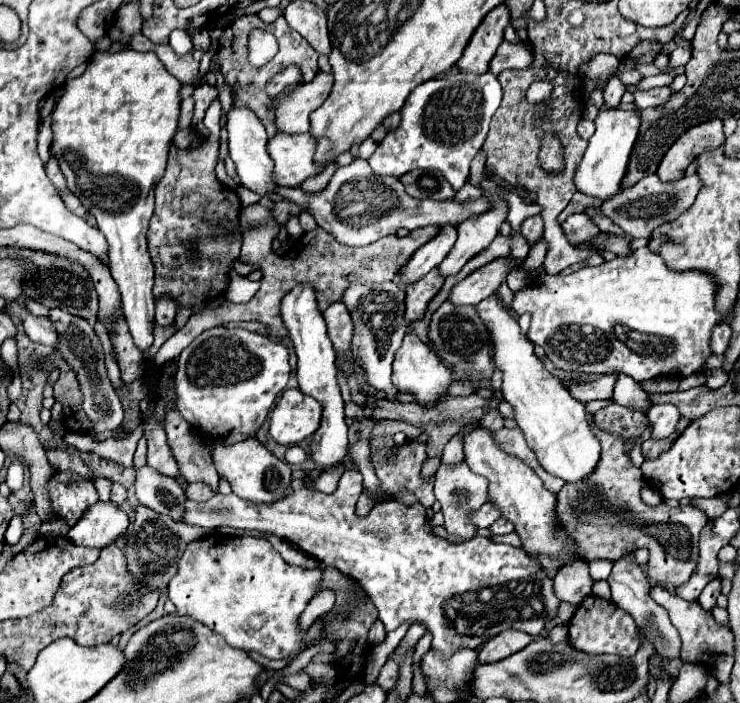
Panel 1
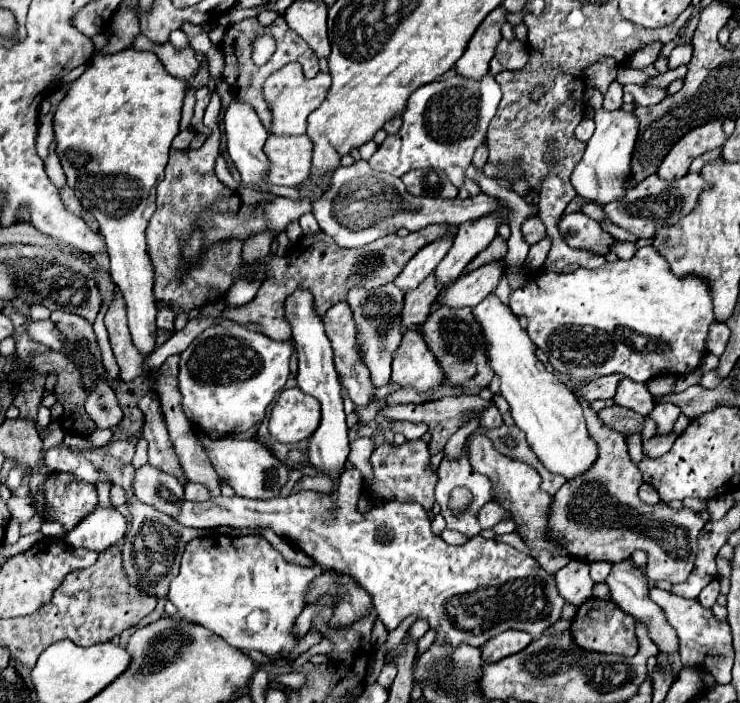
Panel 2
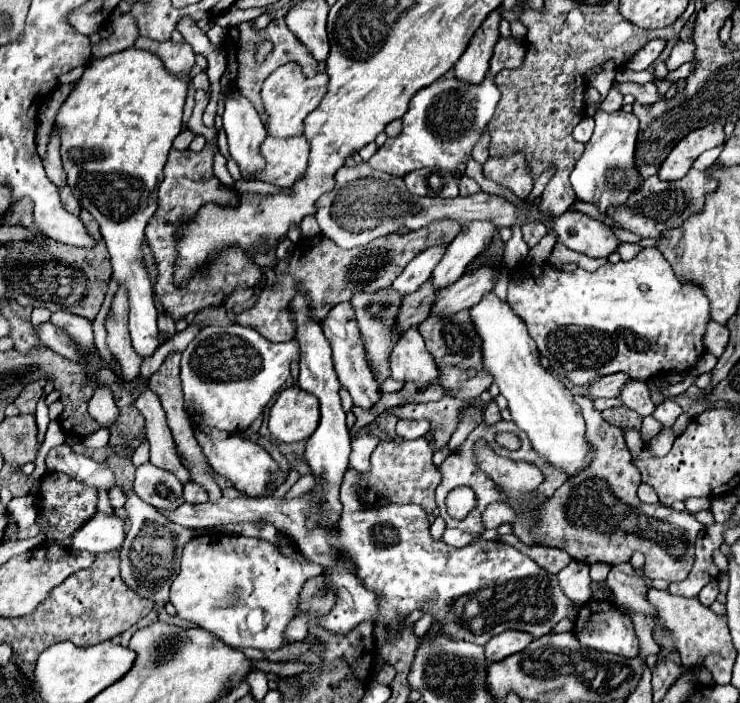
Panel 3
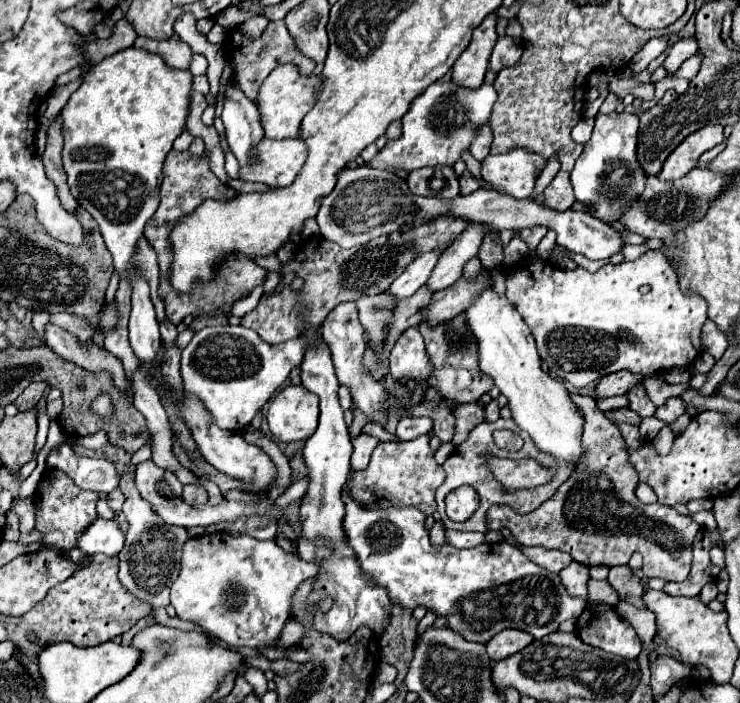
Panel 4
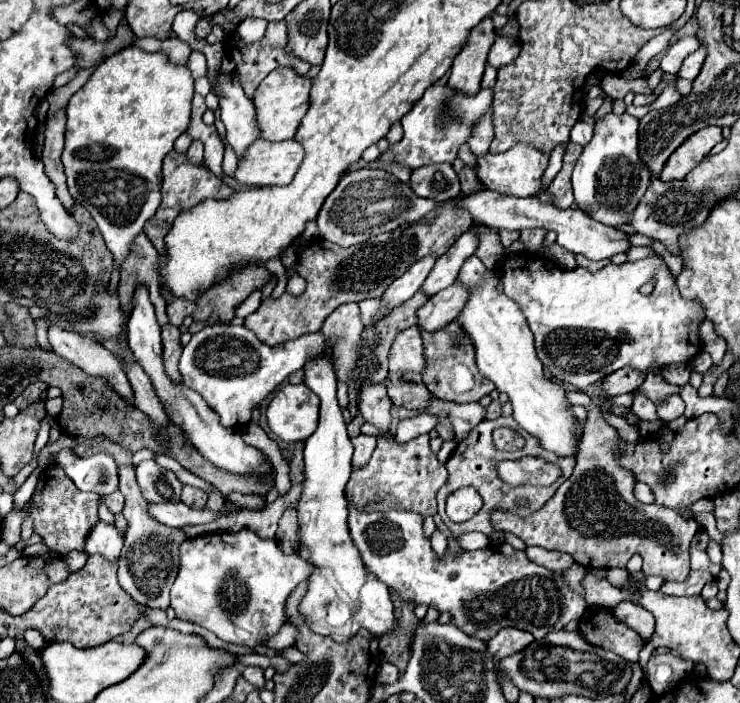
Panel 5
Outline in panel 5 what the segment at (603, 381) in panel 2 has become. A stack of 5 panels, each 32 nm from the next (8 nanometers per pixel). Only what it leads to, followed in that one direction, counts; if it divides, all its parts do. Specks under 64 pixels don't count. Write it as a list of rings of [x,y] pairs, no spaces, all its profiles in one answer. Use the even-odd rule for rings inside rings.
[[[622,368],[612,372],[610,376],[604,378],[604,392],[608,396],[616,396],[616,394],[626,394],[626,392],[634,392],[646,378],[646,372],[642,370],[632,370],[632,368]]]

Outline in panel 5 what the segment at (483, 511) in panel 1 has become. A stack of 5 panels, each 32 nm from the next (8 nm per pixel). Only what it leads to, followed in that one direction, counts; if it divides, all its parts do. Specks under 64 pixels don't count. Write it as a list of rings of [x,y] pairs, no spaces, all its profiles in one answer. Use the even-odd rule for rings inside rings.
[[[566,390],[566,400],[570,400],[570,404],[584,404],[588,408],[586,430],[580,440],[580,452],[576,456],[576,466],[574,466],[572,476],[564,484],[560,484],[556,494],[548,500],[548,504],[544,504],[542,512],[534,512],[532,516],[524,520],[510,512],[492,512],[492,522],[496,524],[496,530],[516,534],[518,538],[526,542],[526,546],[542,546],[546,550],[566,552],[576,560],[576,564],[588,570],[590,568],[616,568],[616,566],[624,568],[634,554],[640,554],[644,558],[646,576],[656,574],[656,576],[662,576],[664,580],[674,580],[674,582],[686,580],[690,572],[688,548],[690,548],[694,534],[698,532],[696,520],[684,520],[676,512],[664,506],[656,506],[656,504],[644,506],[642,502],[638,502],[632,494],[636,478],[632,478],[632,472],[620,470],[616,456],[612,456],[612,448],[616,446],[616,440],[620,440],[618,432],[602,420],[602,410],[590,402],[588,394],[580,390]]]

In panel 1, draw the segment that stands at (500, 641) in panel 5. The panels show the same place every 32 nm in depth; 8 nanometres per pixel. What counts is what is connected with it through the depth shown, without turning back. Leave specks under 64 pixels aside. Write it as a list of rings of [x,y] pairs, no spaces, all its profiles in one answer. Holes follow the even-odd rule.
[[[504,630],[502,634],[490,638],[482,650],[480,650],[480,664],[482,662],[498,662],[514,652],[520,652],[522,648],[526,648],[534,638],[526,632],[520,630]]]

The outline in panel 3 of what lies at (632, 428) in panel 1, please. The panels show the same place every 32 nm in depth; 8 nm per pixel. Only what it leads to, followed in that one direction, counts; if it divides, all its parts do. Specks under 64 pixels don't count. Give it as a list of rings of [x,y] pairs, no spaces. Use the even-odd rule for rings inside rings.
[[[612,408],[612,410],[604,410],[602,416],[604,416],[610,424],[614,424],[614,426],[618,426],[618,428],[628,426],[628,428],[640,430],[640,424],[642,424],[642,416],[636,414],[636,412],[630,410],[630,408]]]

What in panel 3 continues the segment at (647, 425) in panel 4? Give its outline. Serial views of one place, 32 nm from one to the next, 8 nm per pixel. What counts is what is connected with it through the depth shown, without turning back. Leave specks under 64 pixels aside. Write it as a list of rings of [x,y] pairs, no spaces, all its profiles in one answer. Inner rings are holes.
[[[647,416],[643,419],[642,426],[640,429],[642,439],[645,442],[648,442],[652,437],[656,436],[660,430],[662,429],[662,425],[652,416]]]

